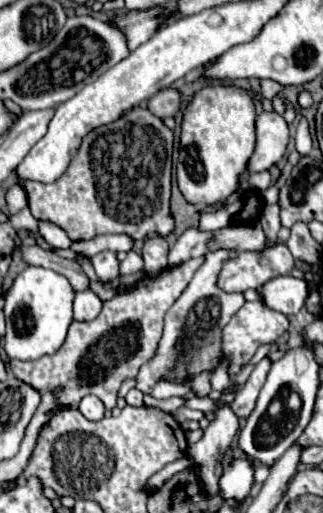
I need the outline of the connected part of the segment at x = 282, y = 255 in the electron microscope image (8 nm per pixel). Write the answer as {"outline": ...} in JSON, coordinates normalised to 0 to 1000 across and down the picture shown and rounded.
{"outline":[[[858,476],[845,483],[827,483],[820,491],[746,491],[740,499],[728,499],[721,507],[697,507],[684,530],[678,530],[678,561],[697,569],[759,569],[765,561],[808,561],[820,550],[833,550],[839,542],[876,538],[876,534],[901,534],[913,519],[913,507],[895,491],[895,483],[882,476]]]}

